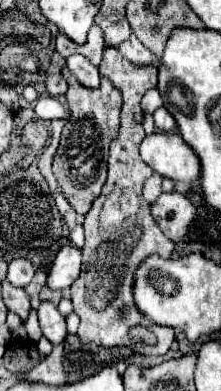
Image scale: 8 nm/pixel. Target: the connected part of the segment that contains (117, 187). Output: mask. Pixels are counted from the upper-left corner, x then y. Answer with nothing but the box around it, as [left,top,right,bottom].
[71,48,175,356]

